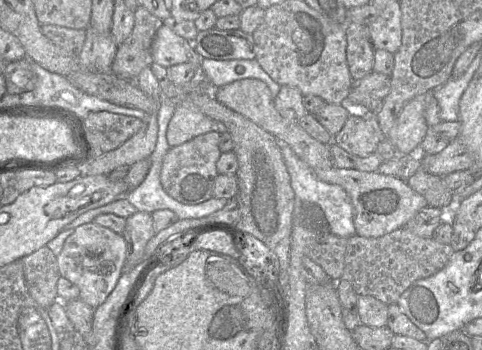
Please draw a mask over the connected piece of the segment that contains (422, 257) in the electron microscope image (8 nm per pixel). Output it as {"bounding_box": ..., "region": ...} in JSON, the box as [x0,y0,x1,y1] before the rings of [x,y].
{"bounding_box":[342,228,453,305],"region":[[[406,228],[396,229],[378,238],[356,234],[347,241],[342,278],[351,284],[357,296],[372,296],[390,305],[396,303],[400,295],[415,281],[440,271],[453,253],[450,244],[419,237]]]}

